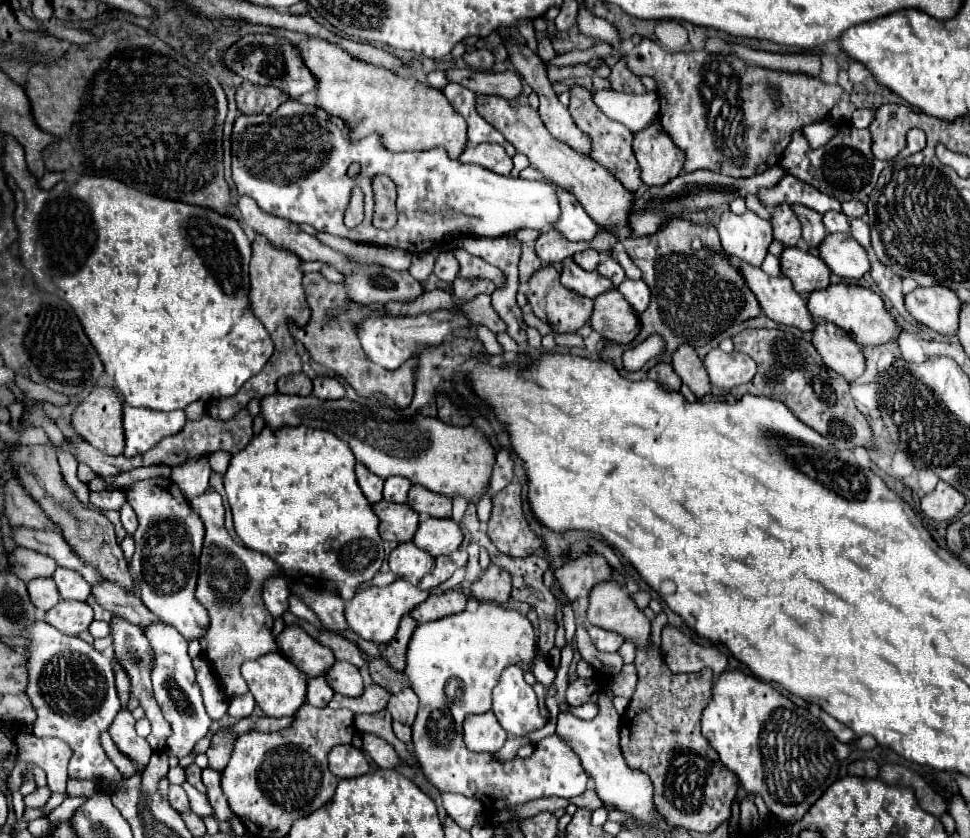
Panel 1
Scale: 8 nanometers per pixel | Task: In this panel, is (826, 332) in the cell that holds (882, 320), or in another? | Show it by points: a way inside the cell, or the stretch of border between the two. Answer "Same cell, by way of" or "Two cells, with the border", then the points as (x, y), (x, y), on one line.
Two cells, with the border (816, 323), (818, 321), (832, 322), (835, 326), (846, 330), (847, 334), (850, 334), (851, 338), (857, 344), (862, 345), (862, 347)

